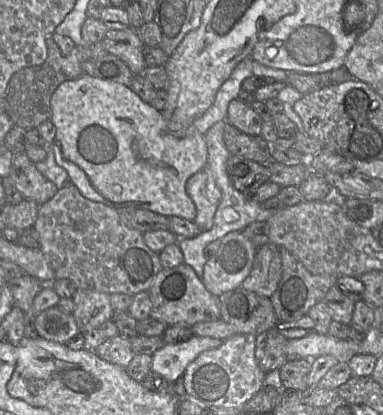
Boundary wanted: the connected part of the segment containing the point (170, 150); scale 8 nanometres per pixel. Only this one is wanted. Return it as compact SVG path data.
M80 75L76 79L61 83L54 91L50 105L50 120L56 128L56 134L52 142L56 163L67 171L69 182L77 187L82 196L115 209L143 209L167 217L180 217L190 221L195 220L196 207L186 192L186 182L193 174L196 174L207 166L208 153L205 135L199 133L194 126L191 126L184 136L174 136L167 130L167 120L163 113L149 103L144 102L131 88L117 82L107 81L89 75Z

